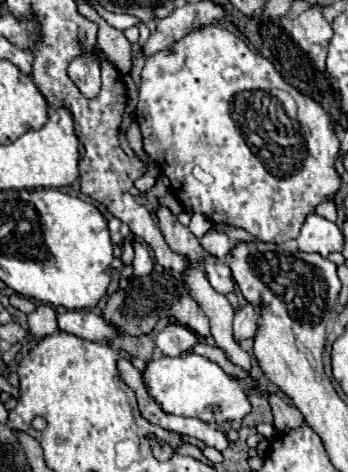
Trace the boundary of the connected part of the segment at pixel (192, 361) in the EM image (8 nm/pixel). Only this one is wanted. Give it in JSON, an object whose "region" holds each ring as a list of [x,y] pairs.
{"region":[[[186,353],[186,357],[152,359],[146,367],[146,383],[150,395],[160,403],[166,413],[172,415],[196,417],[204,423],[220,425],[226,421],[240,421],[252,411],[242,381],[230,377],[220,365],[196,353]]]}

